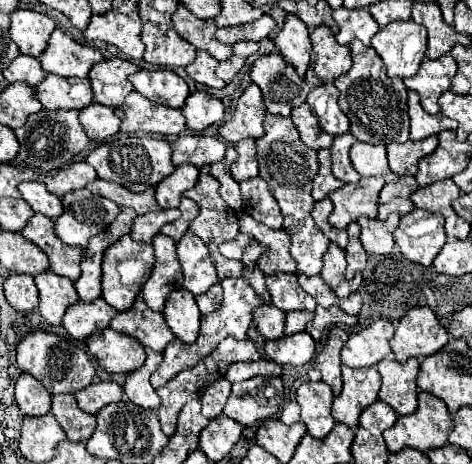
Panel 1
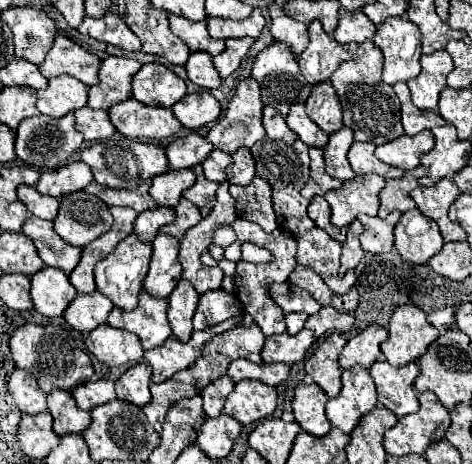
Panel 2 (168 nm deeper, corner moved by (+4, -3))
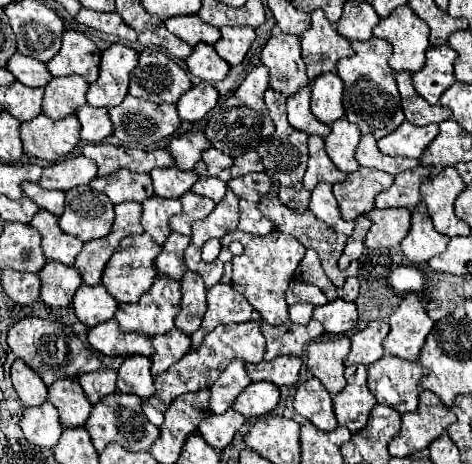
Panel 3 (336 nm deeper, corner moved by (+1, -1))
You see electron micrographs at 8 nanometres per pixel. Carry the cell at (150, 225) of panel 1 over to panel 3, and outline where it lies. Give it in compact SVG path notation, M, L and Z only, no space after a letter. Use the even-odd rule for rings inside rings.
M152 196L146 202L142 202L142 208L144 210L142 210L140 222L144 232L150 234L156 244L164 244L164 240L170 234L170 228L168 228L170 216L182 210L180 200L166 200L160 196Z

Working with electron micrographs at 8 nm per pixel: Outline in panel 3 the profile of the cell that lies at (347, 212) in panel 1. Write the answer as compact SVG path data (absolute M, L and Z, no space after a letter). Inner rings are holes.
M360 168L346 176L344 182L332 188L342 220L356 220L360 214L374 210L374 198L392 184L394 176L374 170L374 168Z

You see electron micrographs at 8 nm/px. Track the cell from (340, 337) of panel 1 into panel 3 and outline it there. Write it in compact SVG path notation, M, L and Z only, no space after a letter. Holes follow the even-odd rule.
M346 336L328 342L310 342L308 346L308 372L316 376L332 396L346 386L344 358L348 350L350 340Z

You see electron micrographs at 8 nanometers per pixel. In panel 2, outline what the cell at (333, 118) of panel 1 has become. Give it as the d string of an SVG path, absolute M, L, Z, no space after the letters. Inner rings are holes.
M321 82L311 88L311 94L305 102L307 116L327 134L337 132L341 124L341 104L331 82Z

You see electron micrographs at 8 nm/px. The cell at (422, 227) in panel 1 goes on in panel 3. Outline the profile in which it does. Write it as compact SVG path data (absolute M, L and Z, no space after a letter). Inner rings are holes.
M420 202L412 210L410 230L408 230L406 238L402 240L404 256L412 264L422 264L422 262L428 262L430 258L442 254L442 250L446 250L446 246L448 246L448 236L440 234L432 226L426 204Z

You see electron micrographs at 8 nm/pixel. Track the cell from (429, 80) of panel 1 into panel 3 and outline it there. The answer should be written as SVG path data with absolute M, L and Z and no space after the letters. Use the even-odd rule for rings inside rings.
M430 46L426 50L426 64L420 72L412 74L412 82L416 92L428 102L428 104L438 104L442 92L454 84L454 70L452 64L456 60L456 52L448 46Z

